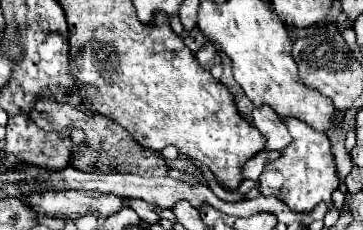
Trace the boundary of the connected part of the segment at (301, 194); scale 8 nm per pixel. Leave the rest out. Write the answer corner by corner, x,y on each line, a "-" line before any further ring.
286,119
284,121
292,143
284,149
282,159
268,163
266,171
262,171
258,183
262,195
274,195
280,201
284,201
290,211
294,213
310,213
318,203
332,203
332,193
338,189
340,181
336,177
336,165
334,155
330,151
330,141
326,133
318,133
308,125
302,125
298,119

